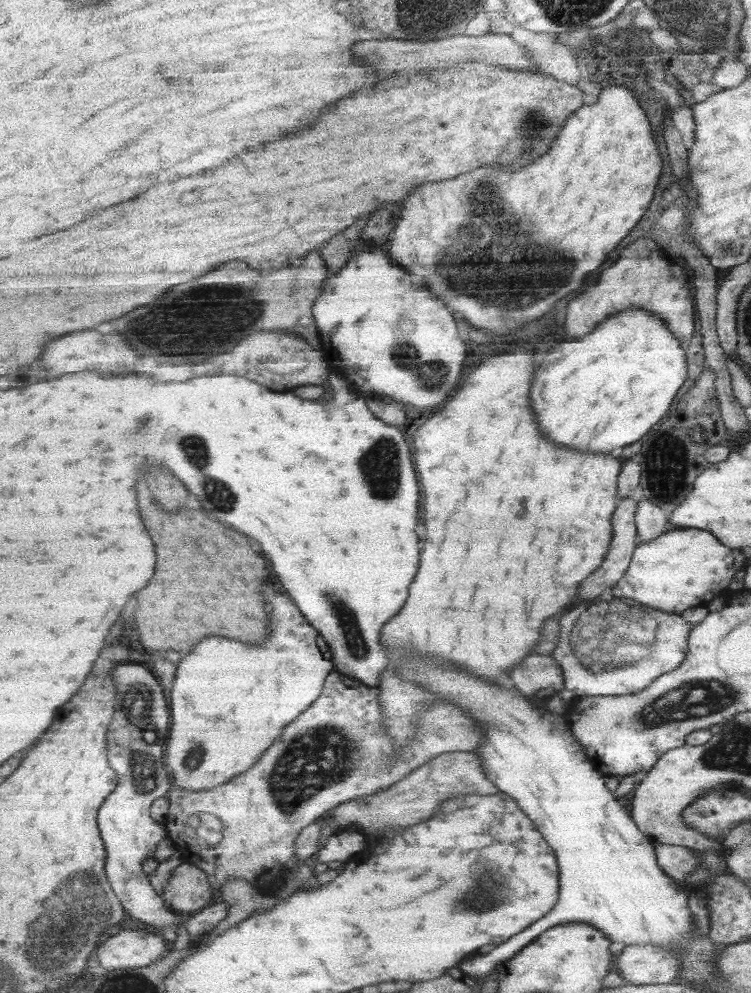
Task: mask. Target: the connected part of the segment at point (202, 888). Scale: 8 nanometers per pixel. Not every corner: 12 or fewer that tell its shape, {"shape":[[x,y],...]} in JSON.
{"shape":[[183,861],[163,897],[192,914],[213,903],[208,875]]}

